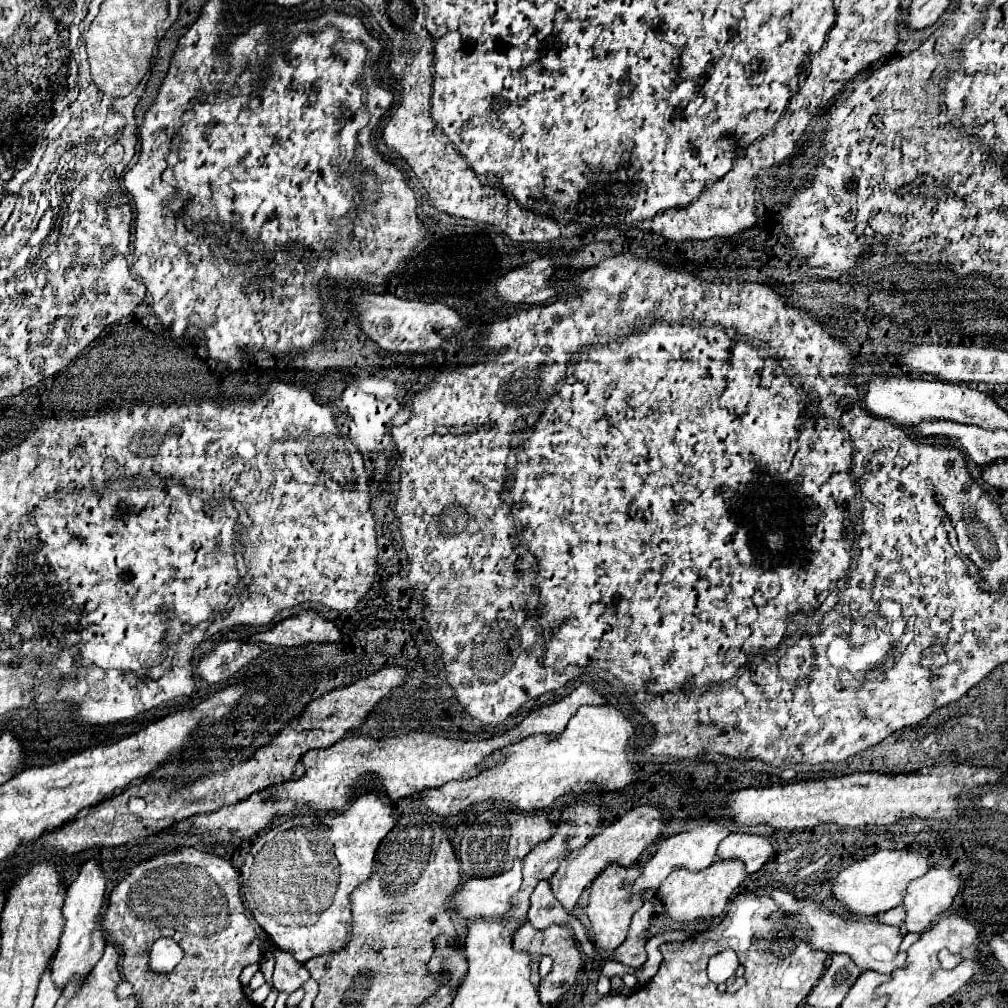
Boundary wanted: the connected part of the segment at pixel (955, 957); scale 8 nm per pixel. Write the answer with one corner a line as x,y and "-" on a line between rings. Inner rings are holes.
940,950
938,960
940,960
940,966
944,970
952,970
952,968
956,968
962,962
962,956
960,954
952,954
950,950

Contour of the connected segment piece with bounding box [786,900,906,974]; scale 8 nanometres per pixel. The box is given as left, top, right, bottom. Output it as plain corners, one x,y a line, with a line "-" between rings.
798,900
800,902
800,914
790,914
786,916
786,924
794,928
794,932
810,942
816,950
824,952
834,952
834,954
848,954
852,962
860,968
860,972
866,970
876,970
882,974
890,974
894,968
904,968
906,966
906,952
904,956
900,954
900,944
902,944
902,932
900,926
886,926
880,924
874,918
844,918
828,912
822,908
818,902
810,900

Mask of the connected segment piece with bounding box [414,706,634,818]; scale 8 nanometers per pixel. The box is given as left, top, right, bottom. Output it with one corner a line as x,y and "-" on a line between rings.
582,706
572,720
568,722
566,730
558,736
546,736
546,734
532,734
516,744
510,744
502,748
502,752
492,754
494,760
504,758
502,764
494,764
486,770
482,770
478,776
458,782
446,782
440,788
426,788
414,796
414,800
420,800
424,808
428,808
432,814
450,818
456,814
466,812
470,806
486,800
504,800
512,802
516,808
524,812
536,812
542,808
548,808
554,804
556,798
564,794
582,794
582,792
594,792
594,790
620,790
634,782
634,766
626,762
626,742
634,734
632,724
624,718
624,714
612,706

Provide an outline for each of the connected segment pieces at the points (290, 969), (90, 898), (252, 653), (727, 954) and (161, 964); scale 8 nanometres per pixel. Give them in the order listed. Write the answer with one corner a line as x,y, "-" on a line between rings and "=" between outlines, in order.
272,948
272,954
276,958
276,968
274,968
274,976
272,976
274,988
278,992
286,992
286,994
300,990
304,986
304,982
310,978
308,972
302,968
302,964
298,964
292,958
292,954
280,952
278,948
=
88,860
80,868
78,878
72,882
72,886
66,892
66,900
62,906
66,926
60,940
60,948
50,966
52,980
60,990
64,990
72,980
84,980
104,952
106,942
104,942
104,934
100,932
100,910
104,902
104,888
106,888
106,878
100,864
96,860
=
222,642
212,654
202,658
198,662
198,674
208,684
224,682
236,676
244,666
250,664
250,660
258,658
262,654
262,648
258,644
248,642
=
724,950
716,956
712,956
712,960
708,962
708,978
714,982
714,984
722,984
726,982
734,970
740,966
738,958
734,956
732,950
=
160,938
154,942
150,952
150,968
168,974
182,960
182,956
182,948
176,942
172,942
172,938

